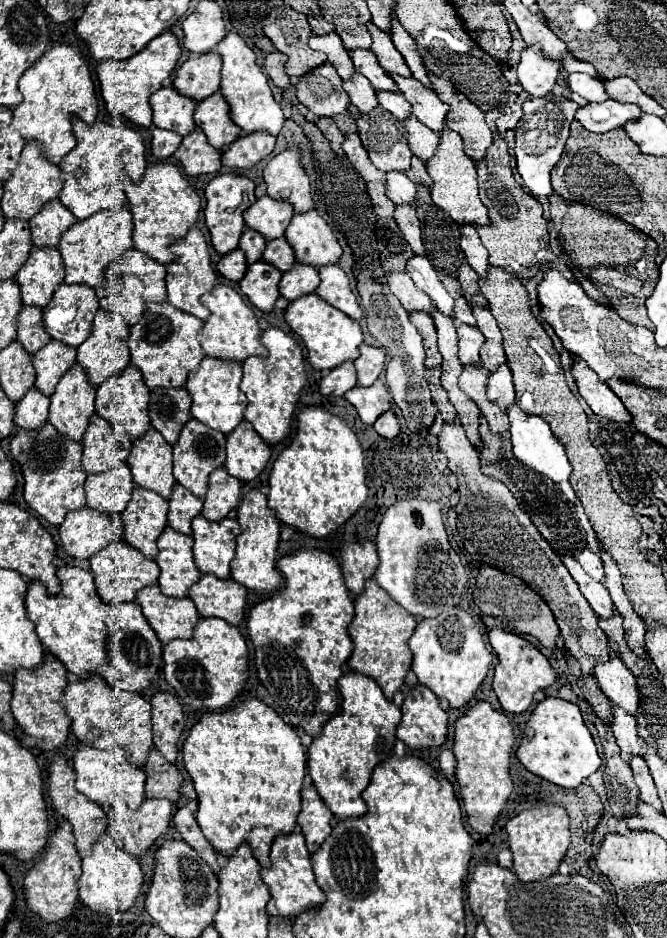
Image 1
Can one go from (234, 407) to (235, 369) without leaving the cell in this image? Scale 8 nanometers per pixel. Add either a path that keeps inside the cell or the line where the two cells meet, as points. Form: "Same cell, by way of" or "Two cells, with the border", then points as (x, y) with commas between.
Same cell, by way of (227, 406), (231, 395)

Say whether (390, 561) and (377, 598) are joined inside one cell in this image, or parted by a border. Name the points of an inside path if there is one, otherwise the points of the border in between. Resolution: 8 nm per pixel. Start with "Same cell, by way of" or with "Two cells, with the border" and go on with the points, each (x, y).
Two cells, with the border (374, 577), (380, 588), (386, 590), (392, 600), (395, 600), (404, 610), (407, 610), (418, 620)

